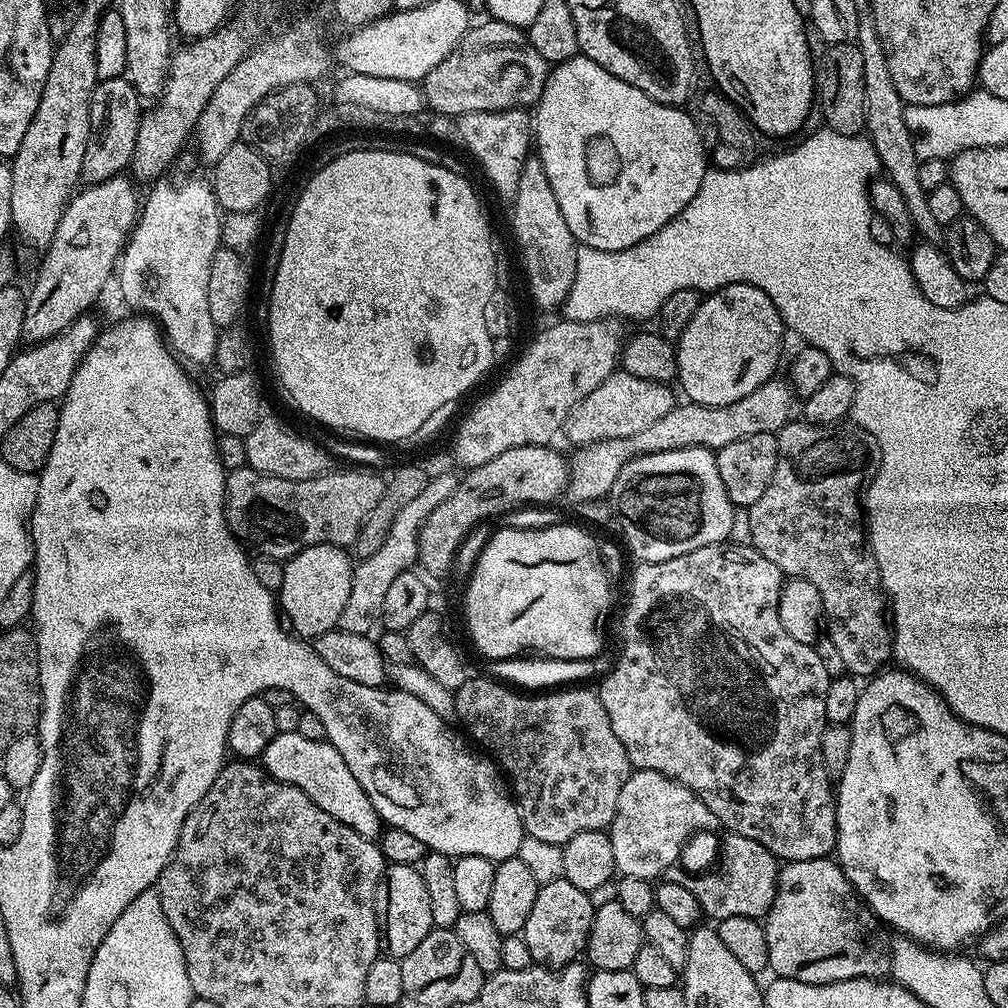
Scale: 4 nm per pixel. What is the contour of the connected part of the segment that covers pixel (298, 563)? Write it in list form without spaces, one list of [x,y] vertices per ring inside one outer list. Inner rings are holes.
[[[319,544],[302,550],[283,565],[285,568],[280,576],[278,604],[297,637],[315,638],[339,625],[346,598],[350,598],[354,567],[353,557],[348,557],[344,552],[347,551],[335,544]]]

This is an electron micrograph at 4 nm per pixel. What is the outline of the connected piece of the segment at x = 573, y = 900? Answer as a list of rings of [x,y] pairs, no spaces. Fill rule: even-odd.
[[[557,878],[547,884],[541,883],[538,898],[534,898],[534,907],[530,909],[530,918],[526,918],[526,926],[522,933],[526,946],[530,946],[533,965],[553,970],[564,968],[573,963],[576,956],[588,947],[588,935],[592,925],[594,900],[591,895],[569,880]]]

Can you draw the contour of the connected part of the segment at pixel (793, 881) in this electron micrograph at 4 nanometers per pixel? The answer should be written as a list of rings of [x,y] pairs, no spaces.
[[[832,858],[790,860],[781,867],[774,902],[763,917],[768,968],[779,978],[807,984],[829,984],[850,978],[878,980],[889,975],[893,937],[889,929],[868,909],[854,886]]]

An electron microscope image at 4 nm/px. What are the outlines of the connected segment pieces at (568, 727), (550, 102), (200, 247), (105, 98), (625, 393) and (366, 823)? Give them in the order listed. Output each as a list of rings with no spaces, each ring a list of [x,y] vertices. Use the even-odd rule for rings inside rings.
[[[482,674],[482,676],[474,677],[473,680],[472,677],[465,679],[464,685],[455,689],[454,692],[456,698],[455,719],[460,719],[461,726],[481,744],[479,747],[499,765],[502,772],[502,767],[504,767],[505,774],[509,776],[507,779],[510,781],[515,802],[520,808],[524,831],[531,839],[533,836],[540,844],[563,846],[566,842],[570,842],[570,838],[574,838],[574,834],[582,834],[586,830],[602,832],[611,829],[614,814],[618,810],[618,794],[622,794],[622,786],[626,786],[626,778],[634,771],[630,758],[626,754],[626,746],[622,746],[622,742],[618,742],[618,734],[614,734],[614,726],[610,726],[610,714],[606,714],[606,706],[602,706],[599,695],[595,691],[587,692],[584,688],[586,687],[572,686],[567,690],[548,690],[543,694],[525,694],[523,691],[513,690],[507,683]]]
[[[583,54],[562,61],[549,71],[544,93],[534,106],[534,152],[542,162],[542,170],[546,170],[550,190],[554,190],[554,198],[558,198],[558,210],[562,210],[562,218],[566,218],[566,226],[570,226],[570,234],[574,234],[577,245],[607,252],[633,248],[638,242],[658,234],[658,230],[662,230],[662,226],[670,223],[690,202],[690,198],[698,194],[698,186],[702,186],[702,178],[710,168],[704,140],[698,134],[691,116],[683,107],[659,104],[654,98],[638,90],[638,86],[610,74],[610,70],[598,66],[598,62],[586,58]]]
[[[196,176],[168,179],[155,181],[149,187],[152,189],[148,197],[143,197],[136,227],[118,261],[120,292],[132,310],[154,317],[179,363],[189,369],[204,368],[213,363],[216,354],[218,329],[210,318],[206,282],[210,282],[210,262],[222,247],[222,209],[207,179],[199,180]]]
[[[124,76],[100,80],[92,92],[90,102],[90,138],[86,138],[86,155],[82,158],[81,181],[85,185],[106,182],[110,178],[129,171],[134,154],[134,146],[138,142],[138,126],[142,115],[142,97],[134,90],[134,86]]]
[[[617,370],[596,390],[590,390],[590,394],[586,394],[574,410],[570,410],[562,429],[563,439],[568,439],[572,446],[583,446],[638,434],[638,430],[646,430],[646,426],[658,422],[658,418],[670,414],[670,410],[676,407],[678,397],[670,388],[667,383],[634,377],[626,371]]]
[[[277,732],[275,738],[266,746],[262,757],[262,767],[268,775],[278,782],[298,786],[302,794],[306,794],[319,808],[326,810],[330,818],[338,818],[350,830],[358,830],[368,840],[376,840],[382,831],[382,821],[374,810],[374,802],[358,786],[358,778],[354,778],[350,766],[346,766],[342,754],[327,739],[311,740],[302,738],[297,732]]]

